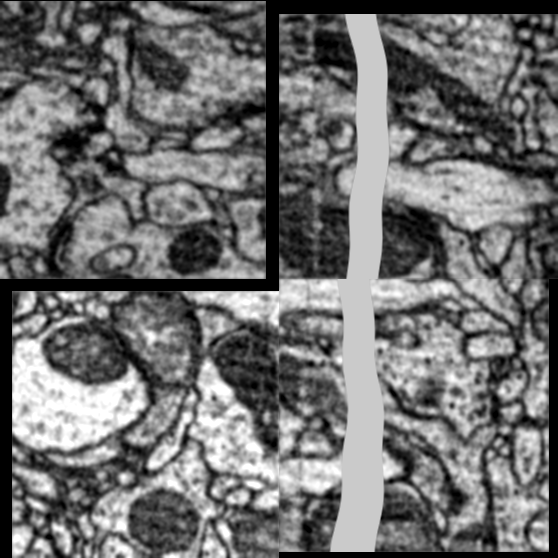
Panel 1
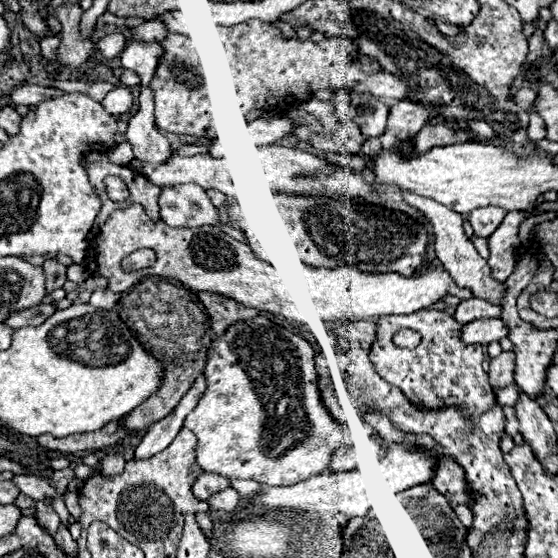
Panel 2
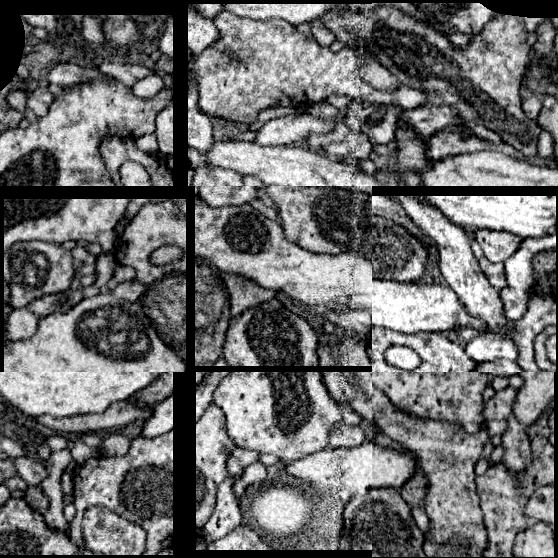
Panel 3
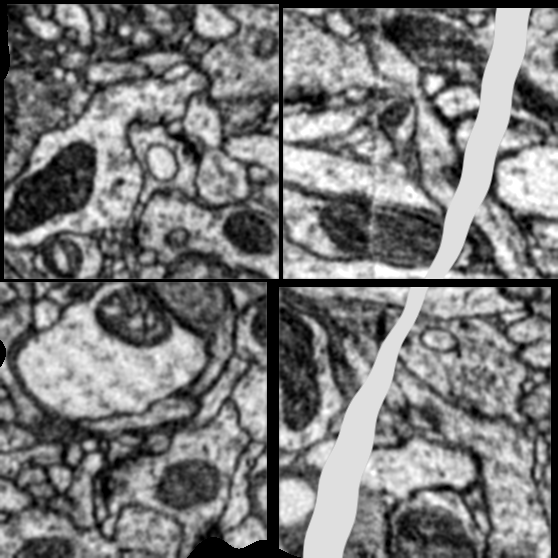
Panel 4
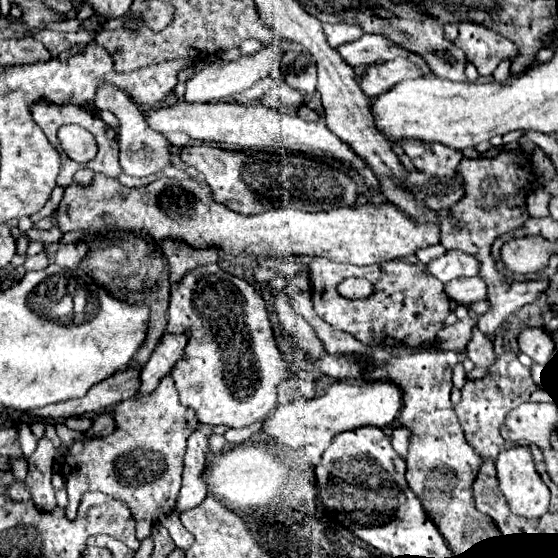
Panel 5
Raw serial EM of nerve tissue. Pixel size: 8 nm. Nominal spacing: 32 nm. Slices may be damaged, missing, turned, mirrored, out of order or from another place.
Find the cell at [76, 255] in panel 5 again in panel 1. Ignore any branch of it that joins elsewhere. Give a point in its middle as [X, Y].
[95, 310]

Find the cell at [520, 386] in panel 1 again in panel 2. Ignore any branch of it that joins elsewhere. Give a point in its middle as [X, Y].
[501, 373]

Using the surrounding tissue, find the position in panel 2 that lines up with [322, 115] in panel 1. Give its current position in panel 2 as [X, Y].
[354, 94]

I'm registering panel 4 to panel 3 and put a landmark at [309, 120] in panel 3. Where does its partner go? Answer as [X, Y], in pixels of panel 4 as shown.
[326, 118]

